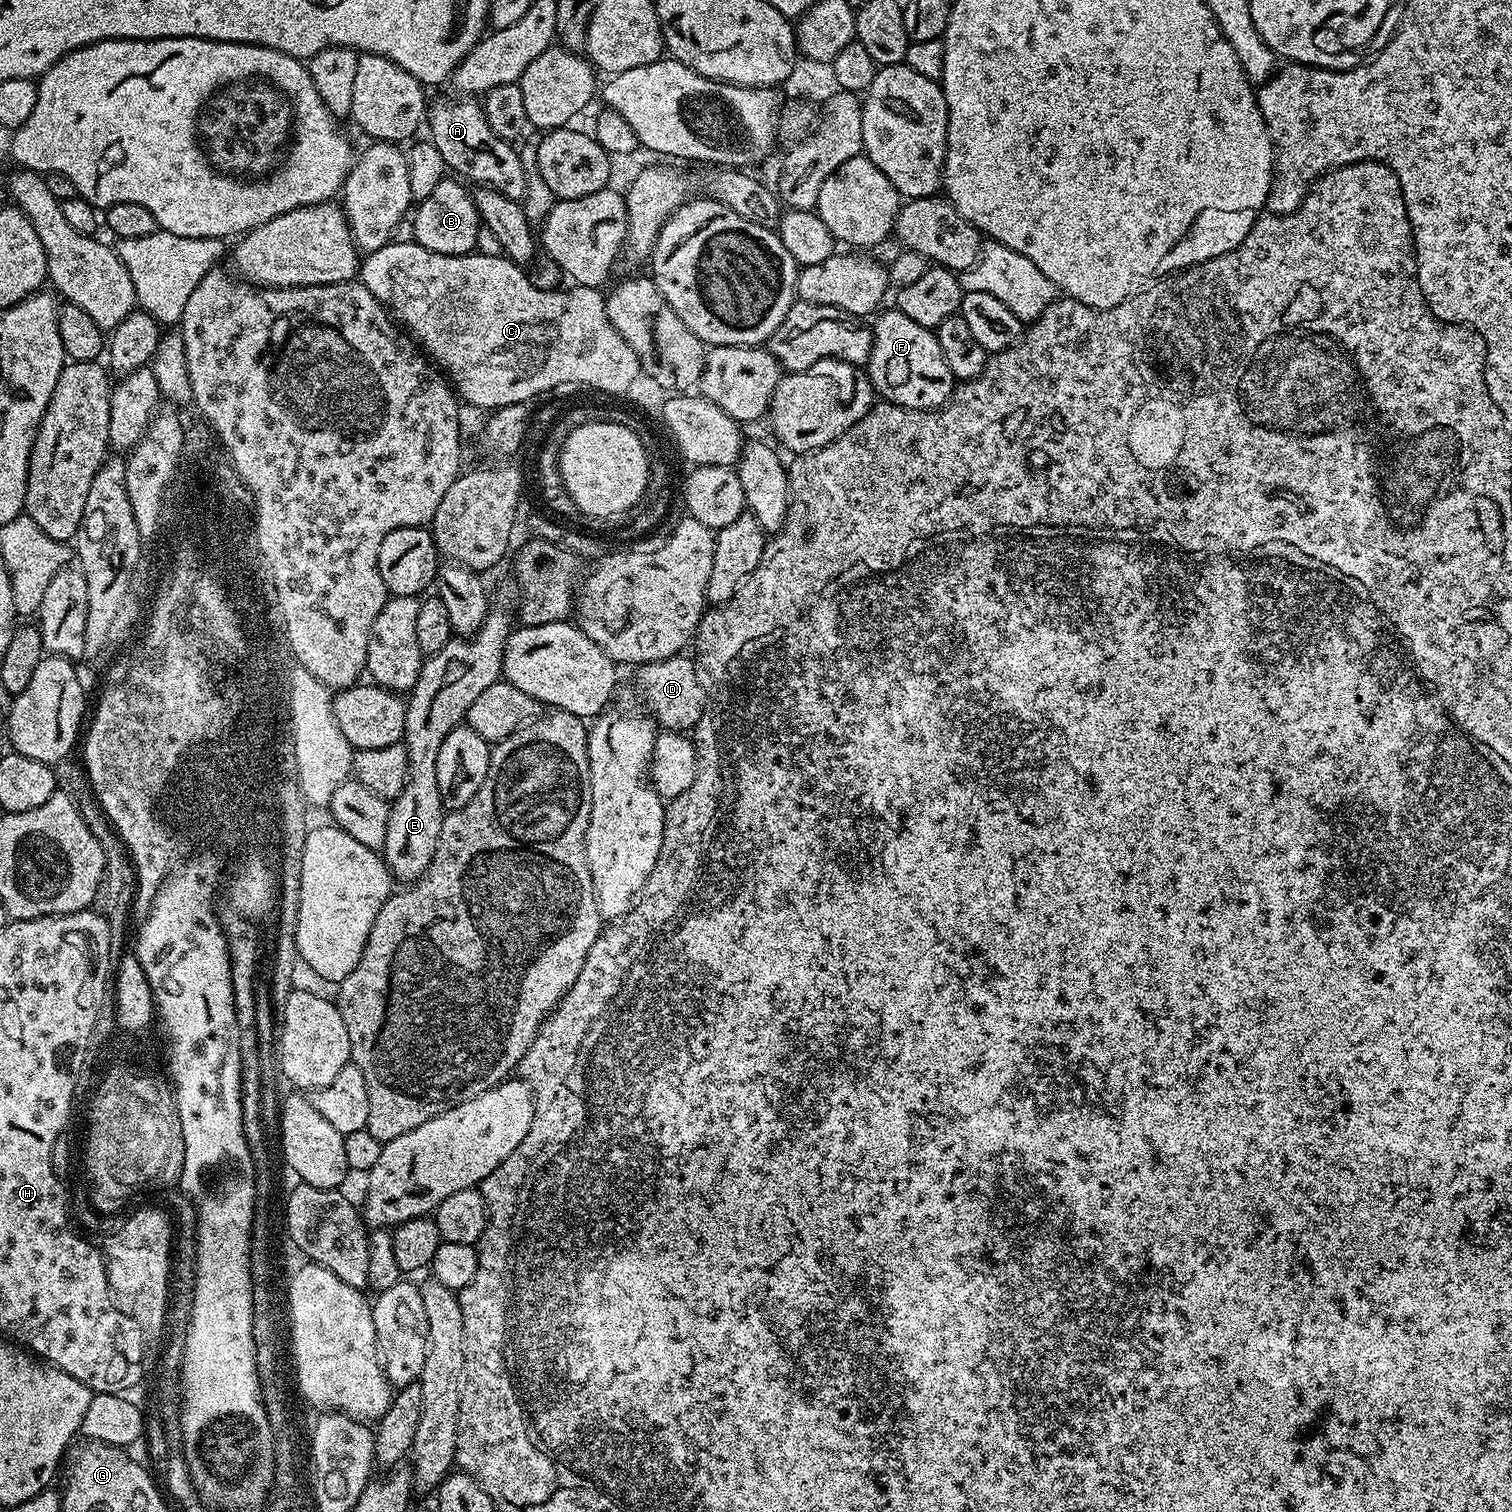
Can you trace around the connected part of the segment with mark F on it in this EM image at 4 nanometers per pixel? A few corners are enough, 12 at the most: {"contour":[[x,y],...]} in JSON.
{"contour":[[899,308],[871,325],[881,401],[943,408],[954,381],[935,331]]}

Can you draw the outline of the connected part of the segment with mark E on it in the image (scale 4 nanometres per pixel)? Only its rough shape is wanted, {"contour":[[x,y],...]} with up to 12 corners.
{"contour":[[489,611],[420,665],[408,781],[382,849],[397,881],[430,866],[446,805],[438,750],[504,671],[514,620]]}

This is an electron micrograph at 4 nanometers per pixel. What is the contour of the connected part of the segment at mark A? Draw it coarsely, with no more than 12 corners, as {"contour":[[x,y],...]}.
{"contour":[[475,99],[440,100],[426,132],[445,169],[523,201],[519,151]]}

